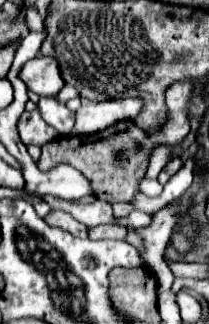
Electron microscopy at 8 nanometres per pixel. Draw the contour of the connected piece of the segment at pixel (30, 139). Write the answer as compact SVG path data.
M24 110L24 114L18 120L18 134L20 140L28 146L28 144L36 144L36 146L44 146L52 140L56 140L56 130L52 126L48 126L38 110Z

